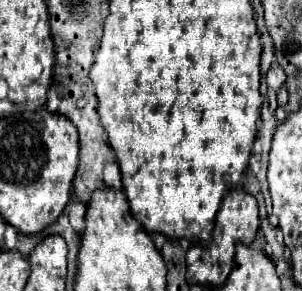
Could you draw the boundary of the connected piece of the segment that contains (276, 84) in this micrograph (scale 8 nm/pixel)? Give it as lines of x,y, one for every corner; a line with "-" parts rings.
274,62
268,72
268,90
278,92
282,88
282,84
284,84
284,70
280,70
278,62

